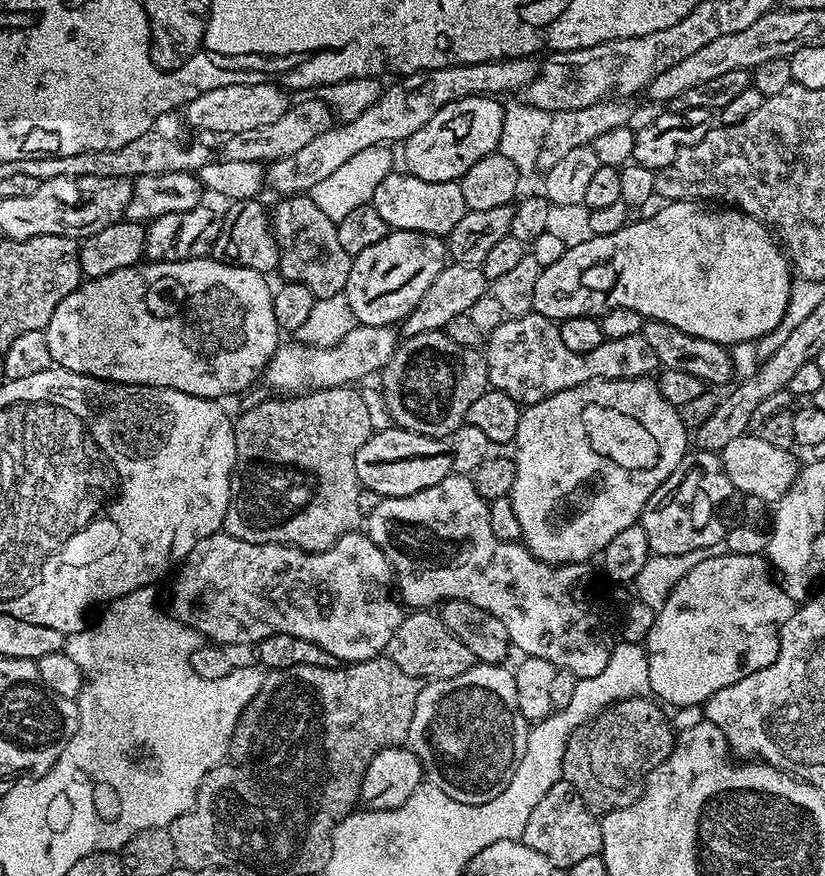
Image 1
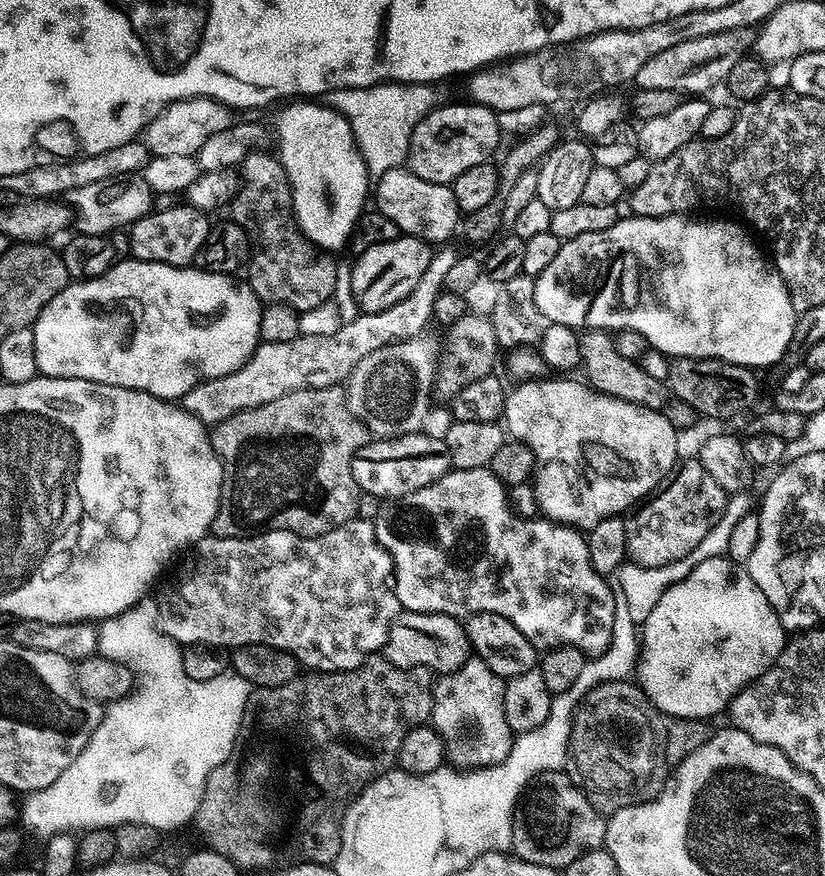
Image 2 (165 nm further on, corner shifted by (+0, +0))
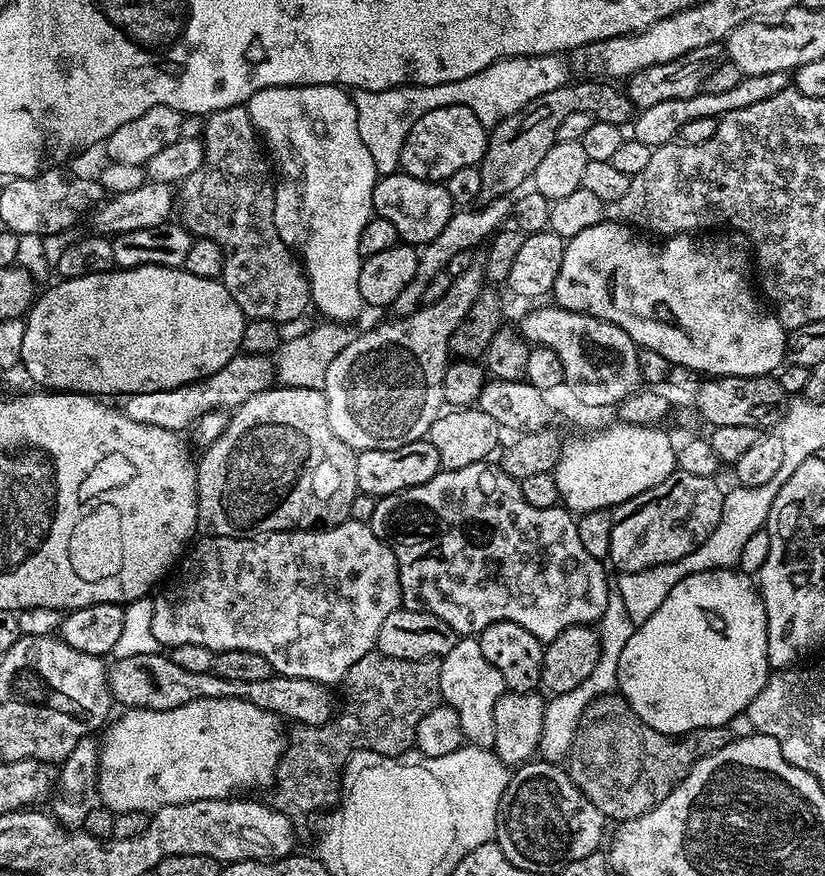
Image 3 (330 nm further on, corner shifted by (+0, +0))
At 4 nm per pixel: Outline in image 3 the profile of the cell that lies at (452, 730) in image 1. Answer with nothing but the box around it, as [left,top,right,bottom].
[440,639,506,749]

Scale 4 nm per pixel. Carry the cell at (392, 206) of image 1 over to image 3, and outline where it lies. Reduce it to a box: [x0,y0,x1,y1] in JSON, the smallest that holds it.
[372,171,454,246]

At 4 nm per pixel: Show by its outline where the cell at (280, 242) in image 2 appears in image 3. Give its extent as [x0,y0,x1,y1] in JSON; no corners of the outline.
[178,107,312,325]

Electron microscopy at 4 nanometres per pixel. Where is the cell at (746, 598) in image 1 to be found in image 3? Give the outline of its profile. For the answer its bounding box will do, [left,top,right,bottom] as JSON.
[616,568,769,736]

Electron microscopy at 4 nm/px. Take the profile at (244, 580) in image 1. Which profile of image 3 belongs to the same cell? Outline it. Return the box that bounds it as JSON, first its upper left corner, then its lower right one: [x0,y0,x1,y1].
[152,518,402,686]

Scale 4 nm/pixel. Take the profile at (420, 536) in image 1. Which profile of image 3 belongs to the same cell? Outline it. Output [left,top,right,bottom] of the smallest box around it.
[370,462,610,642]

